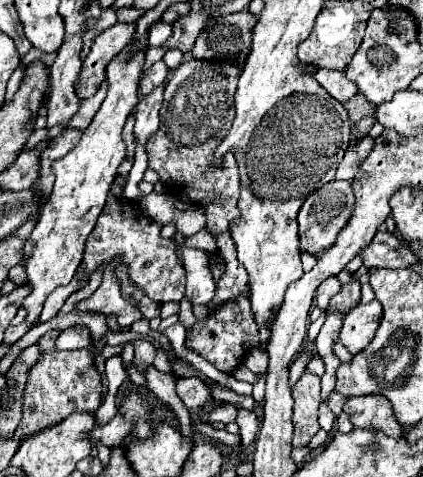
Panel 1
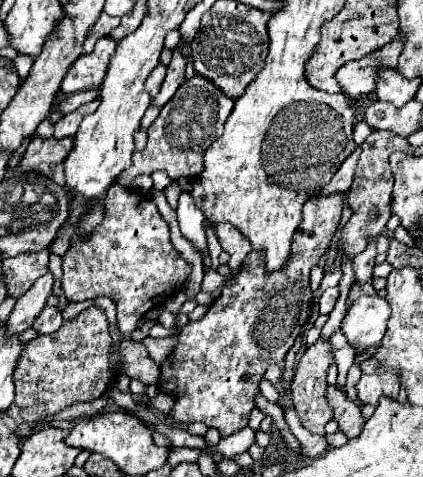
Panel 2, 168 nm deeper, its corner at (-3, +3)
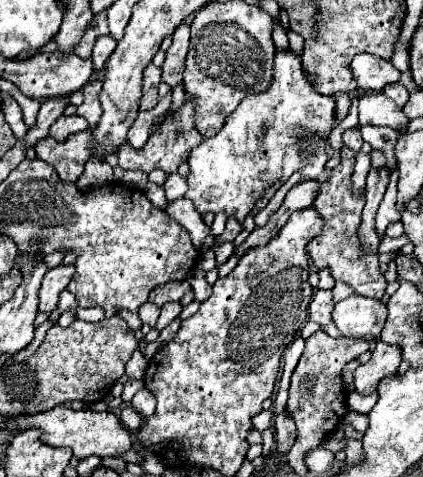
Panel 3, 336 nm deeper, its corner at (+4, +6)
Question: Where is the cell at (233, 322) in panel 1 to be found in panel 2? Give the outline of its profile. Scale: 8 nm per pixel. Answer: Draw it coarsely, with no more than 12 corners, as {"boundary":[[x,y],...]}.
{"boundary":[[344,193],[308,199],[292,263],[250,253],[180,329],[160,391],[176,421],[248,425],[312,301]]}

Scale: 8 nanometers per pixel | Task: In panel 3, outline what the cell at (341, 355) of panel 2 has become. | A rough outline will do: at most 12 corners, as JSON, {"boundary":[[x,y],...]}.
{"boundary":[[317,290],[309,304],[309,320],[331,322],[331,290]]}

